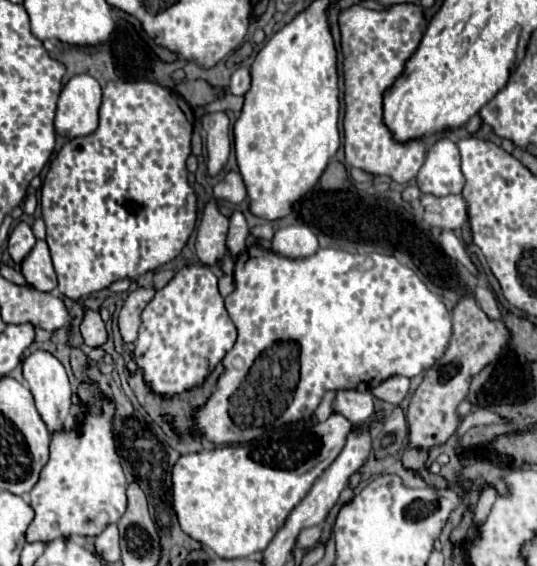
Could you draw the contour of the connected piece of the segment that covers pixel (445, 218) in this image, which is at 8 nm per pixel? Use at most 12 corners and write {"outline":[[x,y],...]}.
{"outline":[[462,196],[420,198],[424,220],[456,230],[468,218]]}

